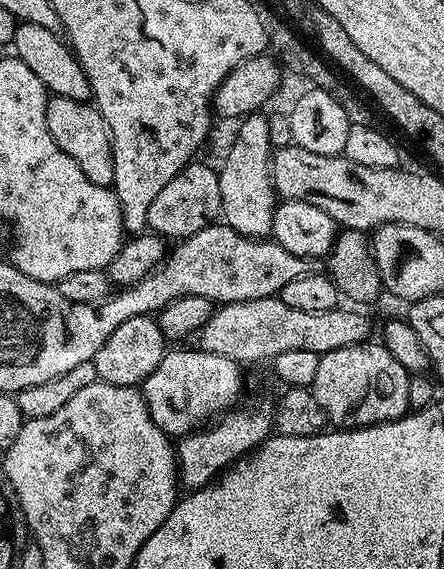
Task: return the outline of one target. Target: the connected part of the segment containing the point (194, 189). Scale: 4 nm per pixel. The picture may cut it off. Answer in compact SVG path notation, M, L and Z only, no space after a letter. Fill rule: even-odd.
M191 160L179 174L172 176L148 206L147 227L163 239L181 240L192 236L211 225L222 213L218 170L198 161Z

